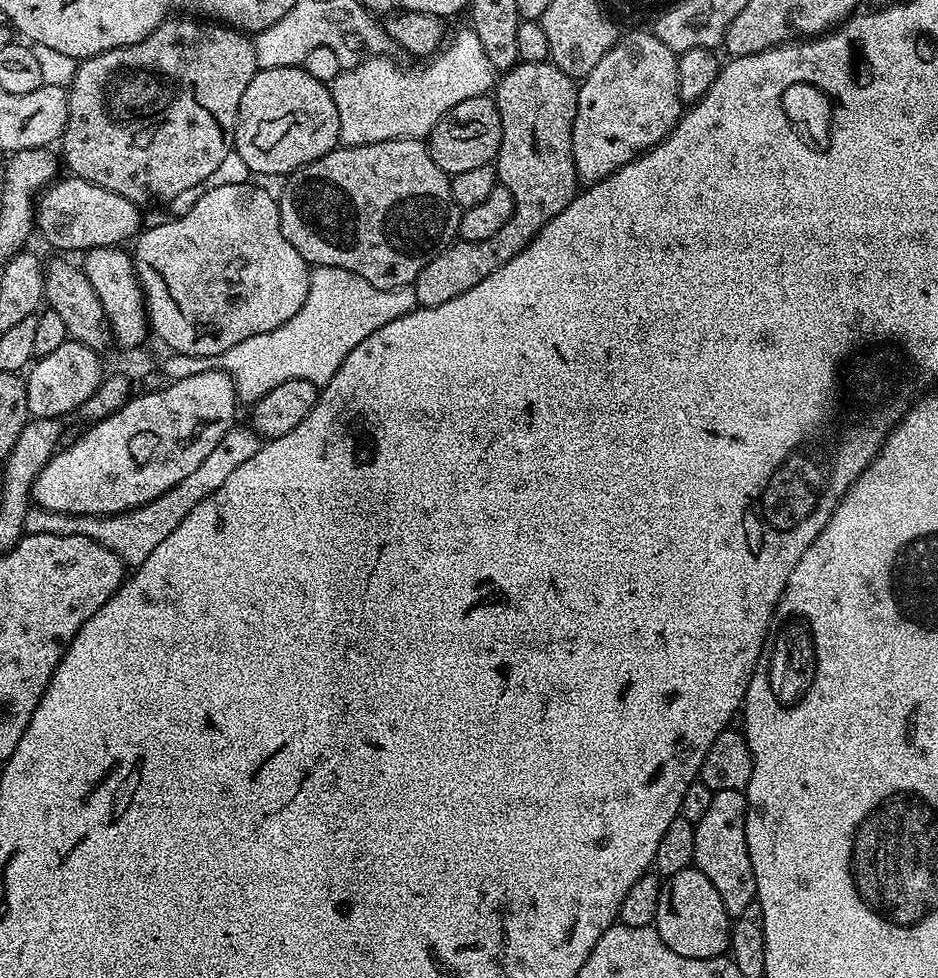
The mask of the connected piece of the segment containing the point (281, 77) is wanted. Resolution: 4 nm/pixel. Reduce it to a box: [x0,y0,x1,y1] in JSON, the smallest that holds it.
[234,66,340,177]

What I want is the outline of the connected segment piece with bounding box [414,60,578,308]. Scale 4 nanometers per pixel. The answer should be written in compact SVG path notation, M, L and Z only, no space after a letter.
M548 60L542 62L517 62L495 81L494 99L498 106L498 114L502 118L502 142L494 161L496 179L499 184L506 186L514 198L514 214L494 238L486 238L482 242L470 242L457 239L446 248L440 249L432 261L418 274L415 282L416 303L422 308L442 306L442 302L450 302L450 298L458 298L458 294L466 294L466 290L474 290L482 278L490 278L494 270L506 266L510 258L517 256L530 246L530 242L576 196L578 177L574 166L574 150L572 135L574 134L574 118L578 94L577 81L567 76L558 66Z

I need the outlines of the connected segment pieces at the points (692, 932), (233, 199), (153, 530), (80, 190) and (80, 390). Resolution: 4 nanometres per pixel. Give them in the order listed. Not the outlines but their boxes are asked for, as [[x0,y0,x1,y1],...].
[[654,866,732,958],[134,184,312,356],[24,426,261,566],[34,175,141,254],[24,338,100,420]]

